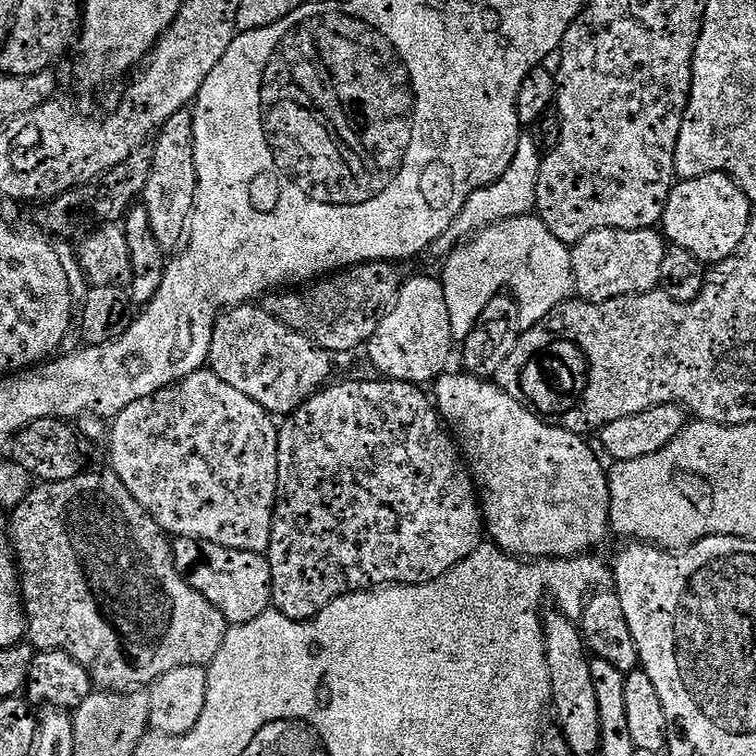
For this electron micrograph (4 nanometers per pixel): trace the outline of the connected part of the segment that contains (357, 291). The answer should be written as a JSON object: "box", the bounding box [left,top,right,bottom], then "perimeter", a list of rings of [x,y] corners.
{"box":[266,260,402,354],"perimeter":[[[375,260],[372,264],[356,264],[352,268],[345,268],[333,272],[307,286],[297,287],[295,290],[284,290],[279,294],[272,294],[267,297],[266,307],[273,316],[281,322],[303,333],[304,336],[311,336],[321,348],[328,352],[339,354],[348,352],[351,348],[367,345],[372,335],[378,330],[378,326],[394,310],[394,306],[400,297],[400,286],[402,275],[395,263]]]}

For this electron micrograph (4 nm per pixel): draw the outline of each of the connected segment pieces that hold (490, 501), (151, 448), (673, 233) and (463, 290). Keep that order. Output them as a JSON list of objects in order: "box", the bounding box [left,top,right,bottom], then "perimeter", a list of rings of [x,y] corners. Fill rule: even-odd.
[{"box":[434,374,610,561],"perimeter":[[[445,374],[435,381],[434,403],[440,413],[440,419],[445,425],[450,426],[458,441],[458,447],[465,457],[470,461],[470,471],[474,477],[477,489],[482,490],[482,511],[486,521],[486,532],[491,543],[501,548],[509,556],[517,558],[531,558],[533,561],[546,560],[549,558],[571,558],[577,554],[588,554],[610,536],[610,476],[600,465],[596,452],[587,443],[583,436],[575,436],[547,420],[540,419],[535,411],[531,412],[527,403],[515,400],[511,393],[505,392],[499,384],[483,376],[463,374],[464,376],[452,376]]]},{"box":[110,370,280,553],"perimeter":[[[201,370],[190,374],[186,378],[182,378],[176,384],[166,386],[162,390],[158,390],[158,394],[150,394],[150,398],[142,398],[138,402],[130,402],[130,406],[126,406],[126,410],[122,410],[116,415],[110,424],[110,436],[112,432],[112,464],[111,471],[118,474],[118,478],[122,478],[122,482],[126,486],[126,490],[130,490],[130,494],[134,494],[134,498],[138,498],[141,506],[147,510],[150,515],[156,519],[158,526],[168,533],[169,537],[179,538],[185,536],[191,540],[205,540],[206,542],[214,542],[218,546],[226,546],[234,550],[242,550],[243,552],[259,552],[267,553],[270,542],[272,541],[272,522],[276,518],[276,501],[280,491],[280,479],[278,478],[278,450],[280,449],[280,434],[278,424],[275,424],[273,417],[259,404],[250,398],[246,398],[246,394],[242,394],[242,390],[234,390],[234,386],[230,386],[230,382],[222,382],[222,378],[218,378],[218,374],[211,370]]]},{"box":[663,172,754,266],"perimeter":[[[711,172],[693,180],[680,180],[668,199],[663,231],[675,247],[690,250],[690,254],[699,260],[715,266],[736,255],[747,241],[748,228],[754,222],[752,204],[748,199],[749,193],[726,172]]]},{"box":[442,215,574,342],"perimeter":[[[539,215],[515,216],[497,224],[491,224],[484,231],[476,233],[467,242],[447,253],[442,276],[446,304],[450,310],[452,334],[462,342],[474,330],[482,310],[496,296],[507,290],[520,303],[521,312],[531,313],[532,304],[540,304],[544,296],[536,292],[540,284],[556,284],[560,292],[571,293],[574,288],[572,253],[569,245],[547,228]],[[472,268],[472,280],[467,272]]]}]

